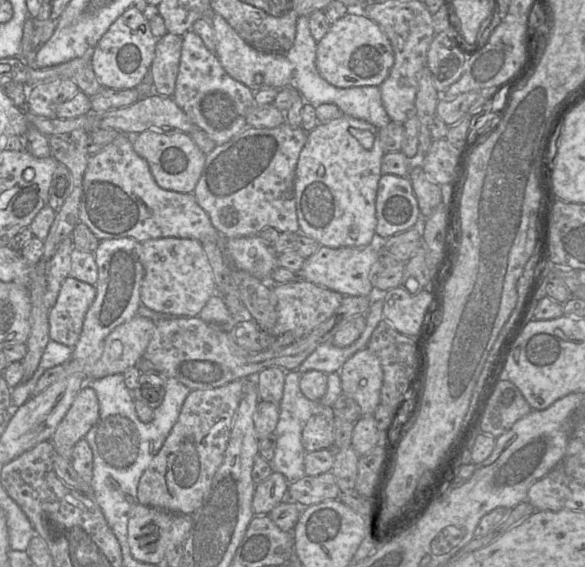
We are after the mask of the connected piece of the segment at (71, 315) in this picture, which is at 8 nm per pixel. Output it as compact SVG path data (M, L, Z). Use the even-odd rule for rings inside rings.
M68 276L61 285L55 305L49 310L50 340L73 349L95 297L95 285Z

